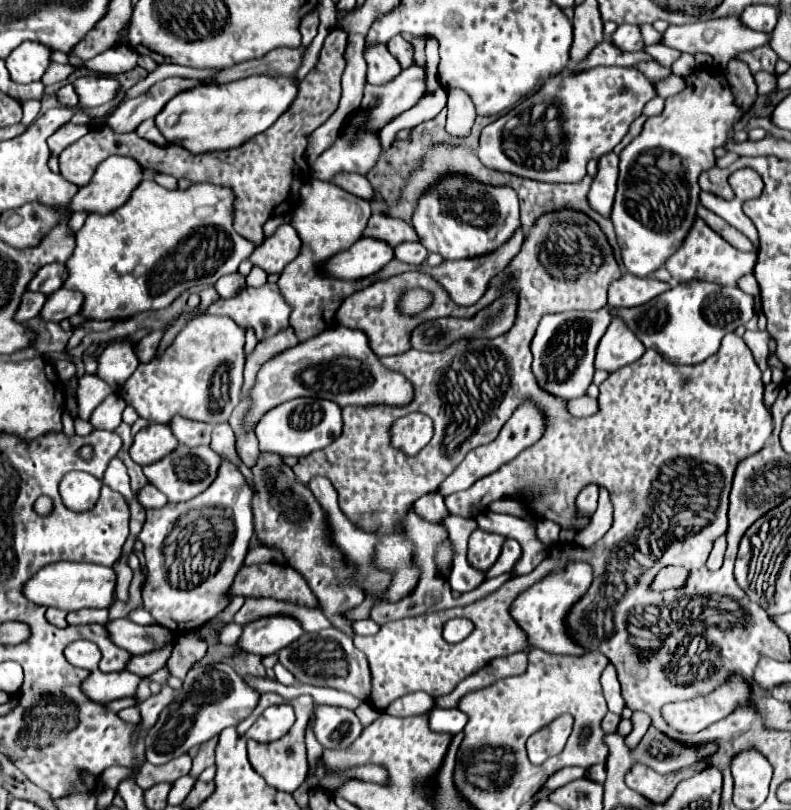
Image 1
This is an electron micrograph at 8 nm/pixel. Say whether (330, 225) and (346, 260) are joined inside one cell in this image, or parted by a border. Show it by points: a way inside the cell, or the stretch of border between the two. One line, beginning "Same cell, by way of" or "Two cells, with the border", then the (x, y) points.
Two cells, with the border (362, 237), (354, 245), (351, 245), (350, 249), (329, 257), (319, 267)

